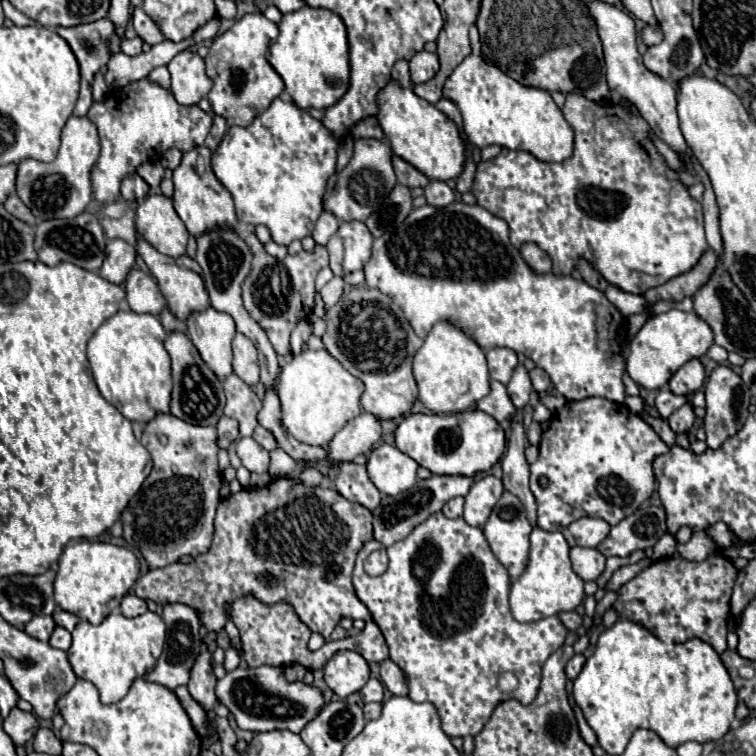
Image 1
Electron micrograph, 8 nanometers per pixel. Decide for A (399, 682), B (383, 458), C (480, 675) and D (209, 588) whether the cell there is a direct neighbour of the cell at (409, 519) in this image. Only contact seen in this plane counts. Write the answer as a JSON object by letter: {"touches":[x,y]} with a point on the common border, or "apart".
{"A":"apart","B":{"touches":[401,492]},"C":{"touches":[406,535]},"D":{"touches":[372,524]}}

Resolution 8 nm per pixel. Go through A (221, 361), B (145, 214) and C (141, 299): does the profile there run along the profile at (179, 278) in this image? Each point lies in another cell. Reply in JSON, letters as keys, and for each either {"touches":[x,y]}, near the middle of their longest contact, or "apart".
{"A":{"touches":[196,310]},"B":{"touches":[160,251]},"C":{"touches":[159,287]}}

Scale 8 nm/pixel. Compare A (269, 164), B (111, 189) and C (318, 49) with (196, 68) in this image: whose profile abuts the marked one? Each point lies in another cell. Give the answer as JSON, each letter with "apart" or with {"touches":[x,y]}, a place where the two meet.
{"A":"apart","B":{"touches":[177,101]},"C":"apart"}

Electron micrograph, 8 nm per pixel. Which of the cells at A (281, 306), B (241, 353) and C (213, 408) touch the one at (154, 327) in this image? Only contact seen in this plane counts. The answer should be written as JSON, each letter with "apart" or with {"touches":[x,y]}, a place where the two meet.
{"A":"apart","B":"apart","C":{"touches":[170,371]}}

